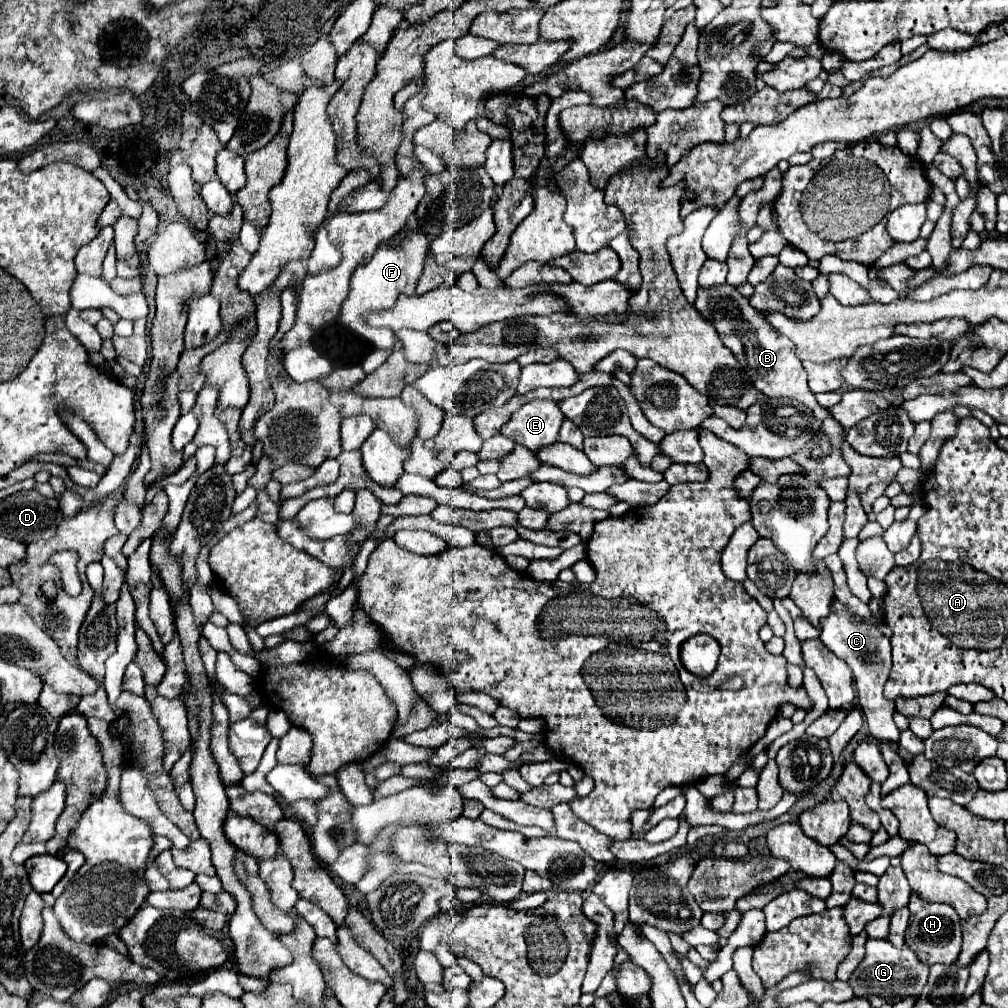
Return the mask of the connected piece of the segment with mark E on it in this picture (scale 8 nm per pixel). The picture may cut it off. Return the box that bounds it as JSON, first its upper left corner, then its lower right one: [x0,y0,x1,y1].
[501,400,563,450]

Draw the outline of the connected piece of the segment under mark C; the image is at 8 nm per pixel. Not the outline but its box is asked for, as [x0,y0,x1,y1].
[819,600,899,742]

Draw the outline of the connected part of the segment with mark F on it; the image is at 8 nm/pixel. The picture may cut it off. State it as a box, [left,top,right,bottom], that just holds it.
[343,232,429,350]

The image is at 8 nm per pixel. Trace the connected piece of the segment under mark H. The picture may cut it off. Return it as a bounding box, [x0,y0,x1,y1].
[905,894,961,964]

